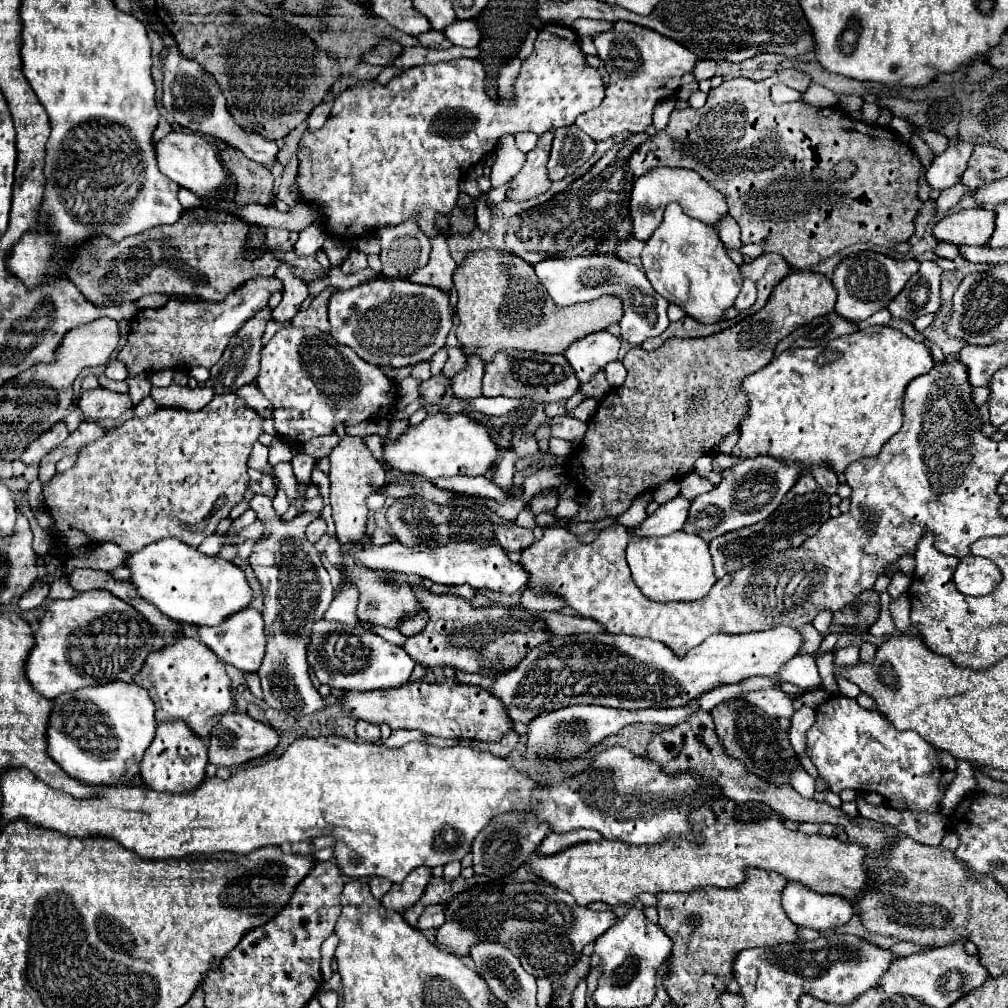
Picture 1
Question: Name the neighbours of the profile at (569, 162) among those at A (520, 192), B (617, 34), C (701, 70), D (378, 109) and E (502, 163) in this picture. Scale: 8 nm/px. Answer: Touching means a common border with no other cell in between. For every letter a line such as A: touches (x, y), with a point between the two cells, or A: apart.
A: touches (548, 159)
B: touches (584, 133)
C: apart
D: touches (563, 127)
E: apart

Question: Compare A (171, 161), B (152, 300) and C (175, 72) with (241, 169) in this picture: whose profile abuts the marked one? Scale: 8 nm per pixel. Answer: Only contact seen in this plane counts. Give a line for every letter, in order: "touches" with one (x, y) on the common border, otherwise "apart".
A: touches (220, 158)
B: apart
C: touches (243, 152)

